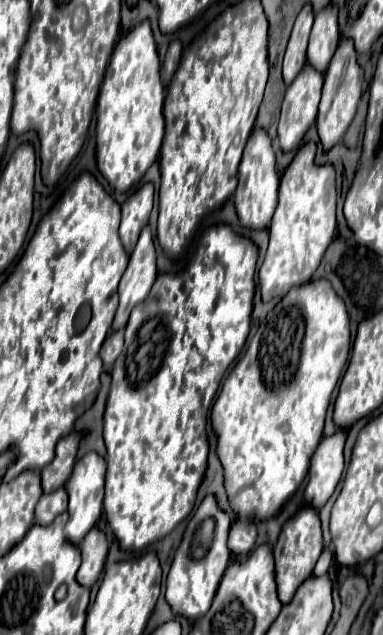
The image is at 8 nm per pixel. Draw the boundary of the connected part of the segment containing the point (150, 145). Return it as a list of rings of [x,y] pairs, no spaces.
[[[149,20],[119,38],[111,54],[97,98],[97,166],[113,190],[125,192],[135,186],[145,170],[157,160],[163,140],[163,98],[159,56]]]

